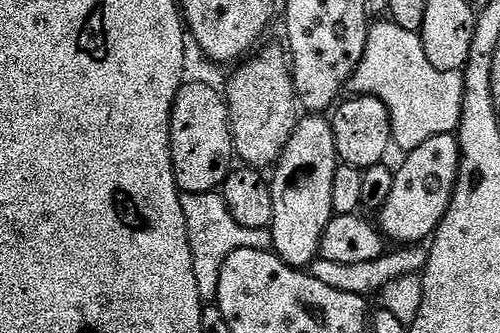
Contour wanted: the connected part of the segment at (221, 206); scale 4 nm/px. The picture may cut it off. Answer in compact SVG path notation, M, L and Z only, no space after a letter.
M219 193L183 195L181 209L185 213L189 249L193 253L193 273L197 273L197 293L201 293L204 304L211 305L217 300L217 285L221 281L221 265L225 265L225 257L229 257L229 253L237 253L237 249L268 250L271 232L237 225L237 221L233 221L233 213L229 213L229 205Z

